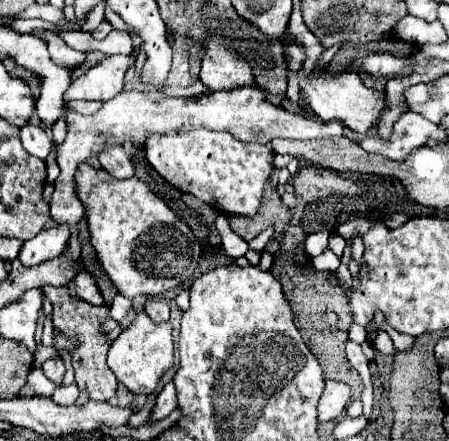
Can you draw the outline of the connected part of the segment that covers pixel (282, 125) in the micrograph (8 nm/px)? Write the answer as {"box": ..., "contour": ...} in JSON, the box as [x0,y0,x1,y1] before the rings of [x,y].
{"box":[51,87,343,261],"contour":[[[237,87],[233,91],[215,91],[207,95],[199,95],[197,99],[161,99],[153,101],[143,91],[129,89],[117,93],[113,99],[105,101],[103,107],[95,115],[81,115],[75,111],[69,111],[67,117],[67,139],[57,147],[57,163],[59,163],[59,177],[55,181],[55,191],[51,197],[51,217],[59,225],[69,225],[71,237],[65,247],[65,255],[71,261],[79,261],[79,241],[77,241],[77,223],[83,219],[85,209],[77,195],[73,193],[73,177],[77,173],[77,163],[87,161],[93,155],[99,155],[105,147],[113,145],[125,145],[125,143],[137,143],[145,145],[145,141],[151,135],[167,135],[173,131],[191,131],[199,127],[207,127],[211,131],[227,131],[235,139],[243,143],[269,143],[275,137],[285,139],[321,139],[321,137],[333,137],[343,135],[341,123],[321,123],[315,117],[305,117],[303,113],[293,113],[283,107],[271,105],[263,93],[255,87]]]}

